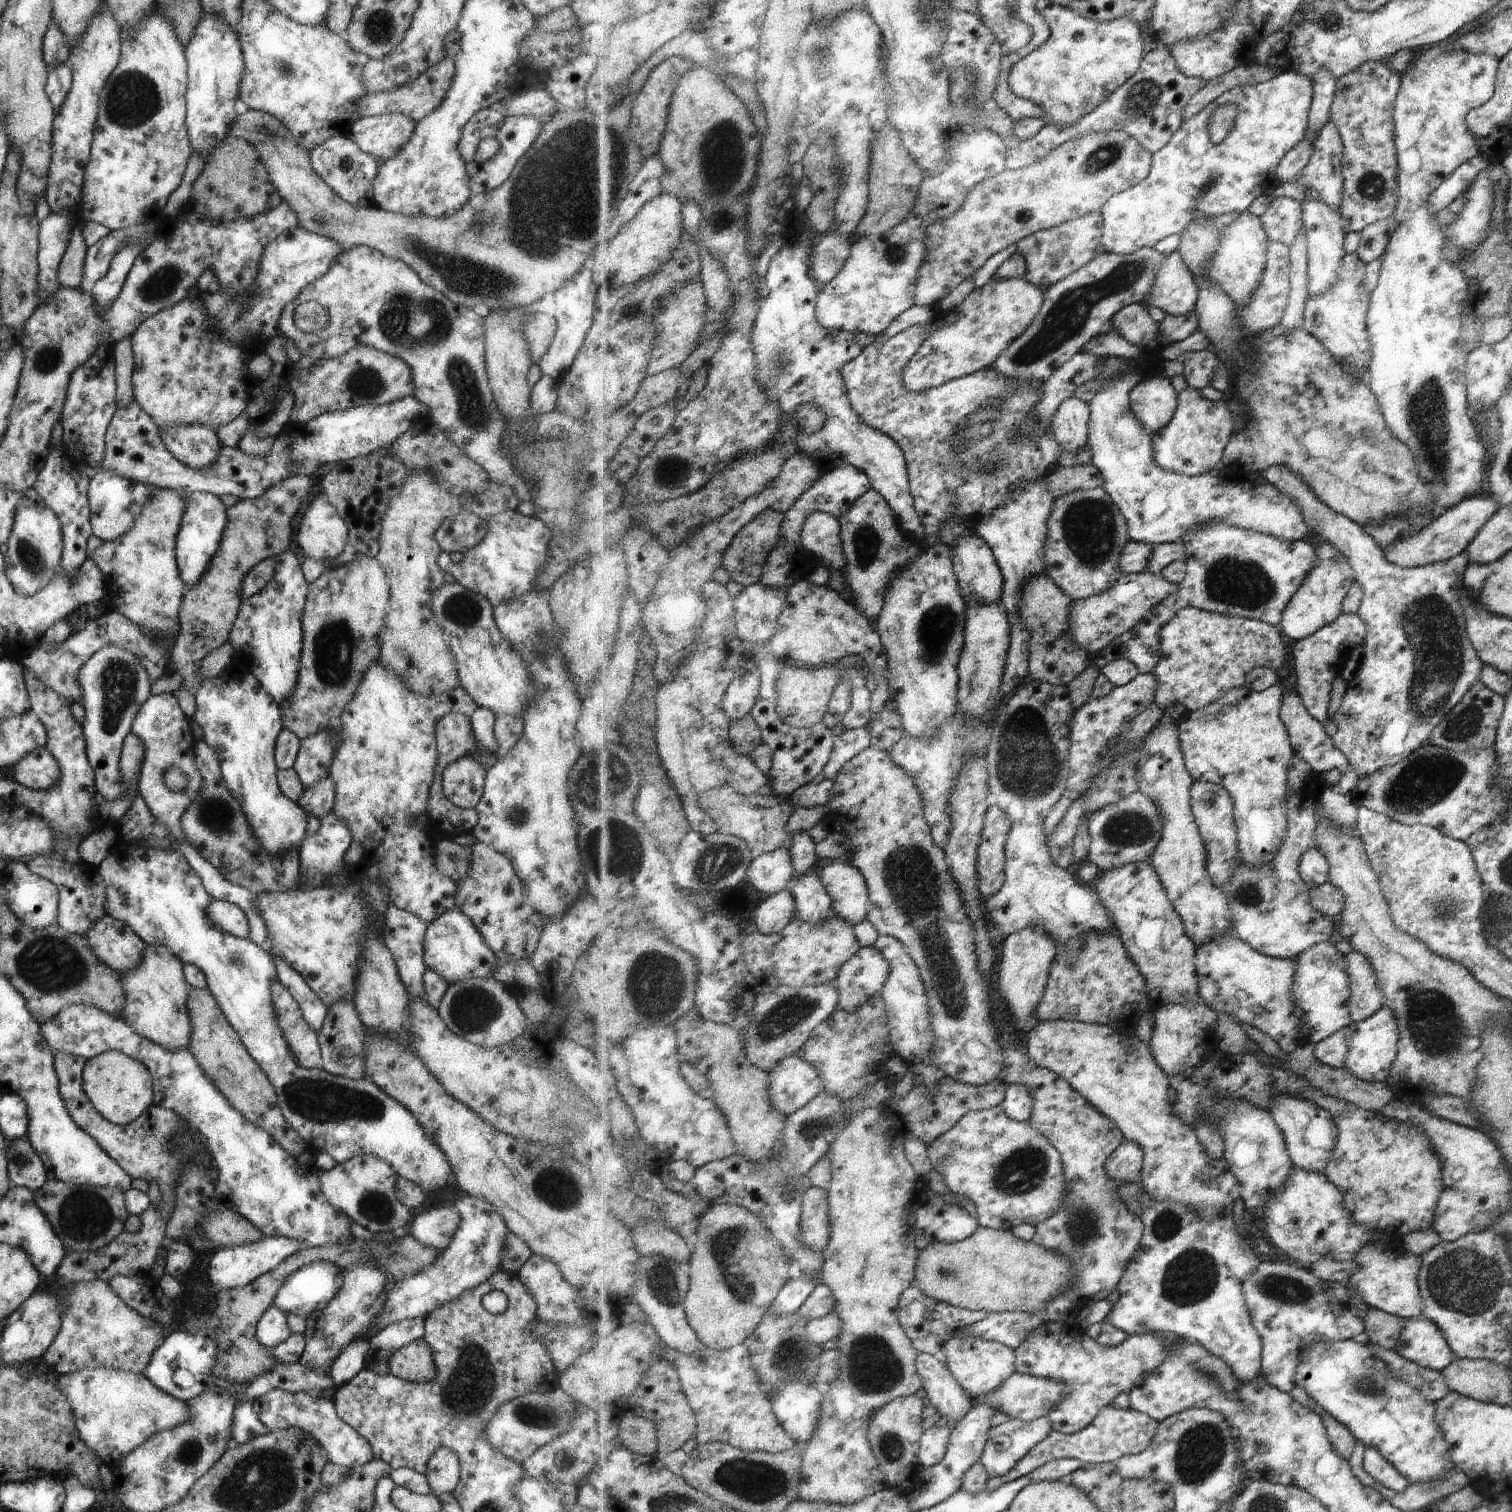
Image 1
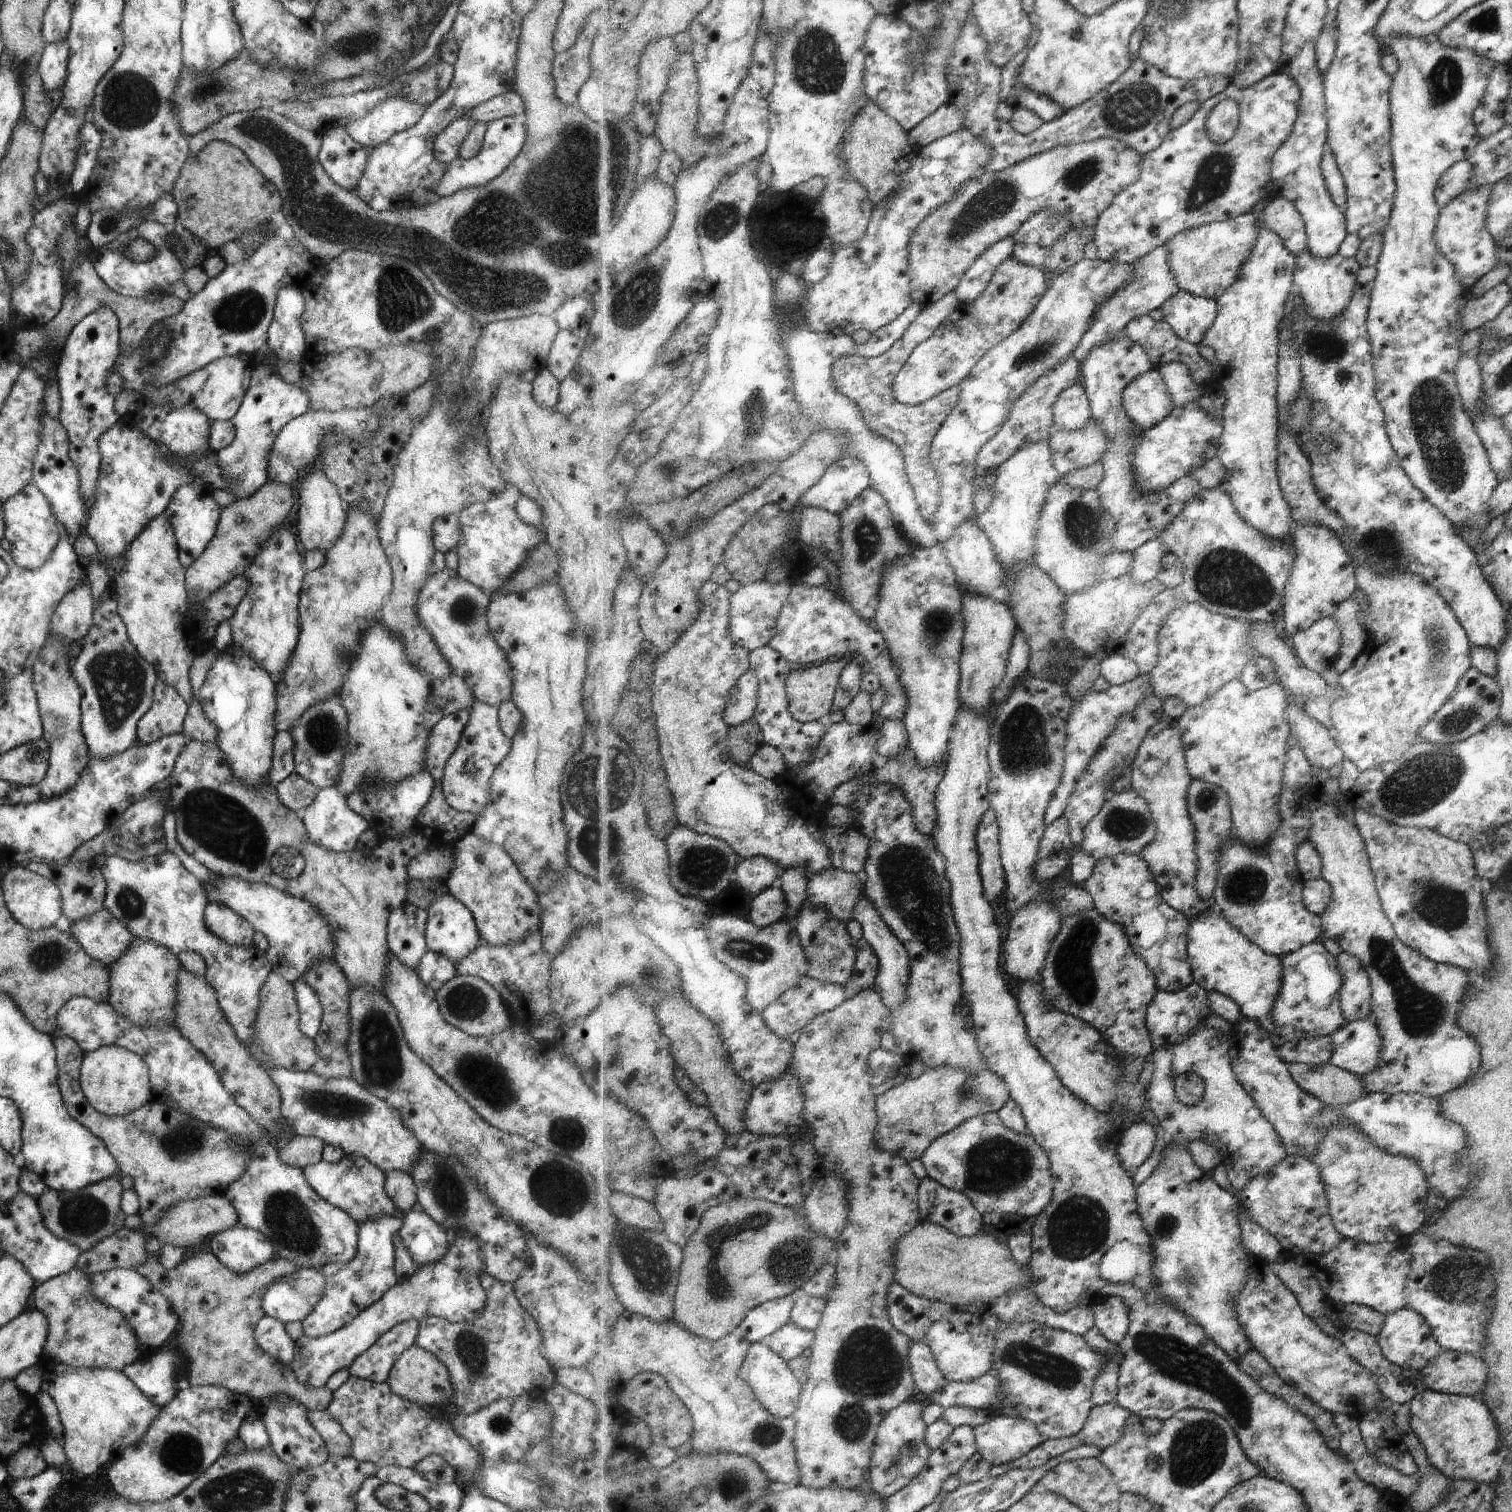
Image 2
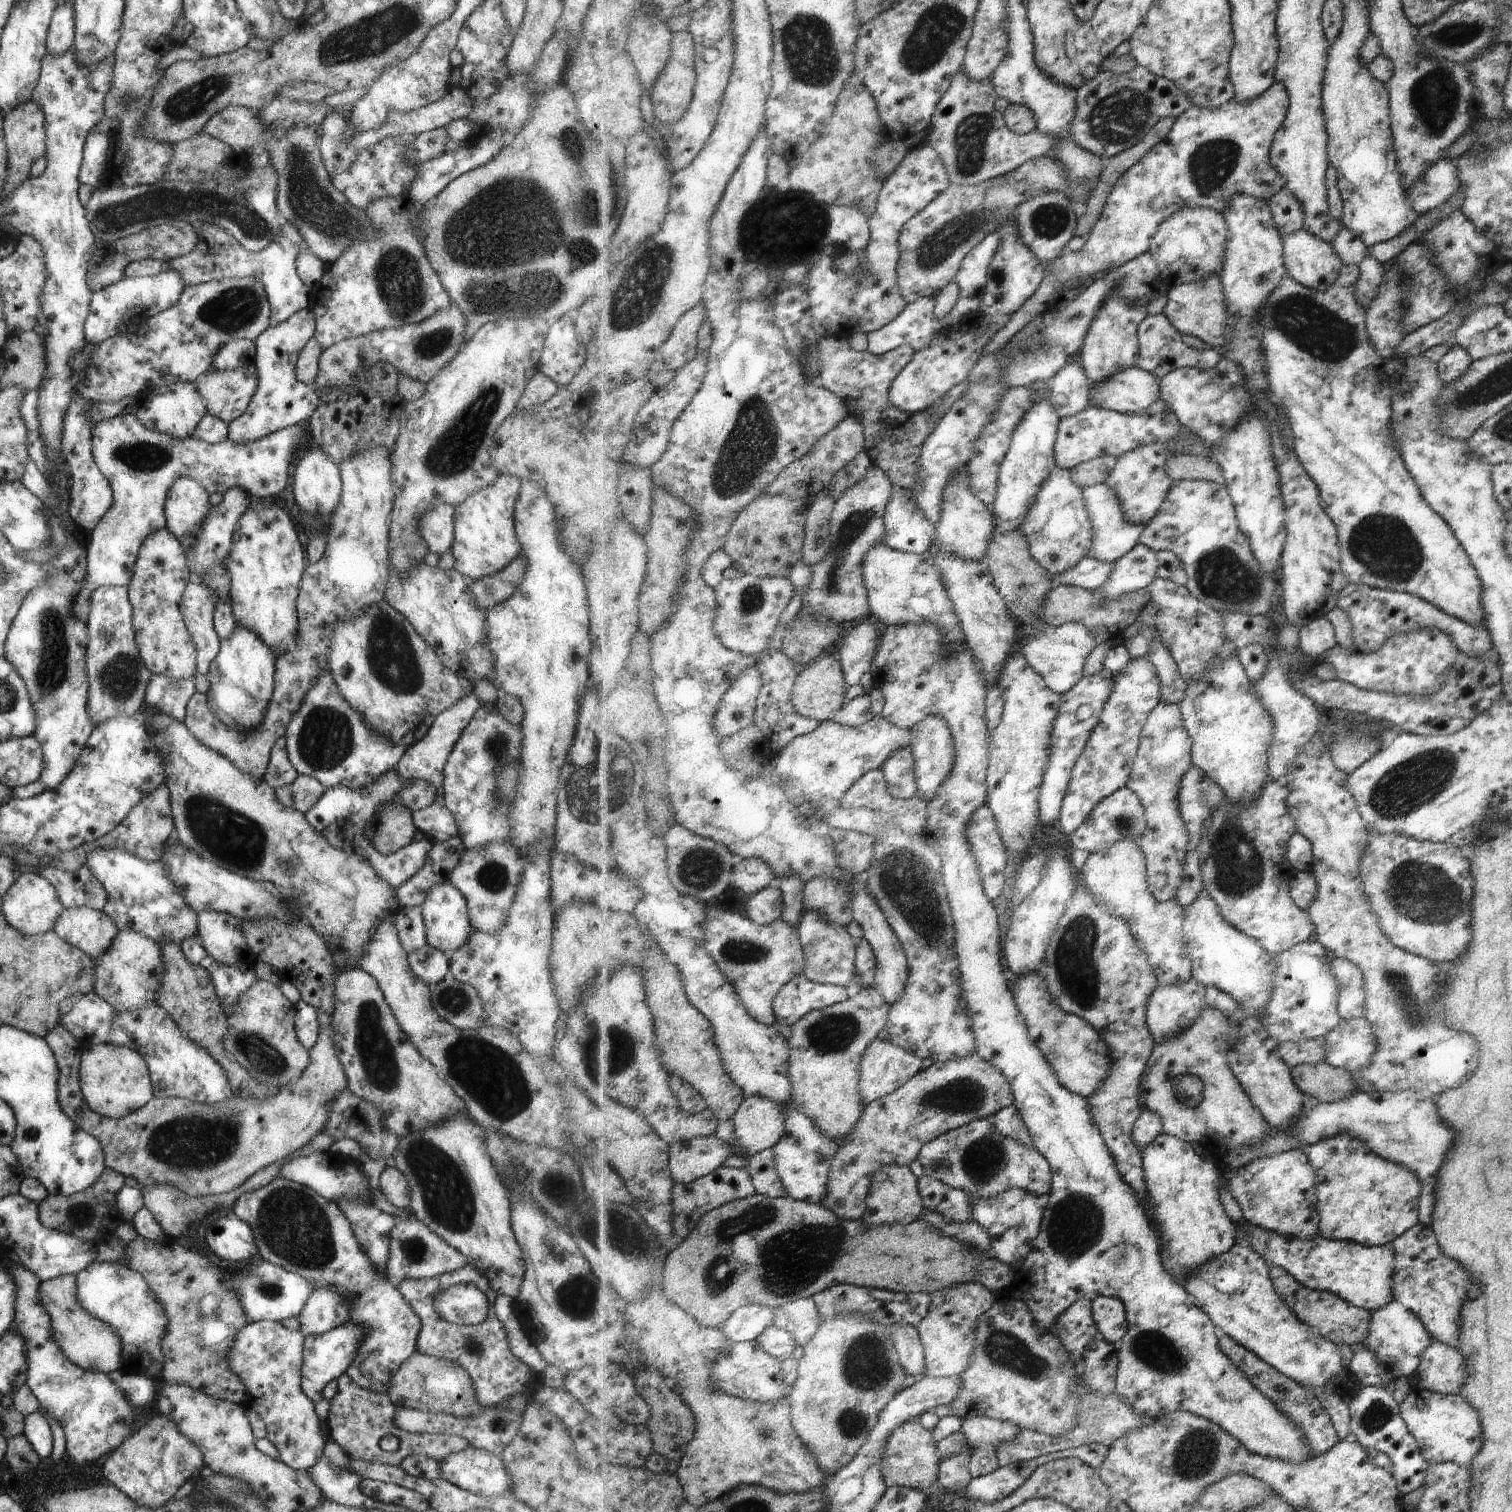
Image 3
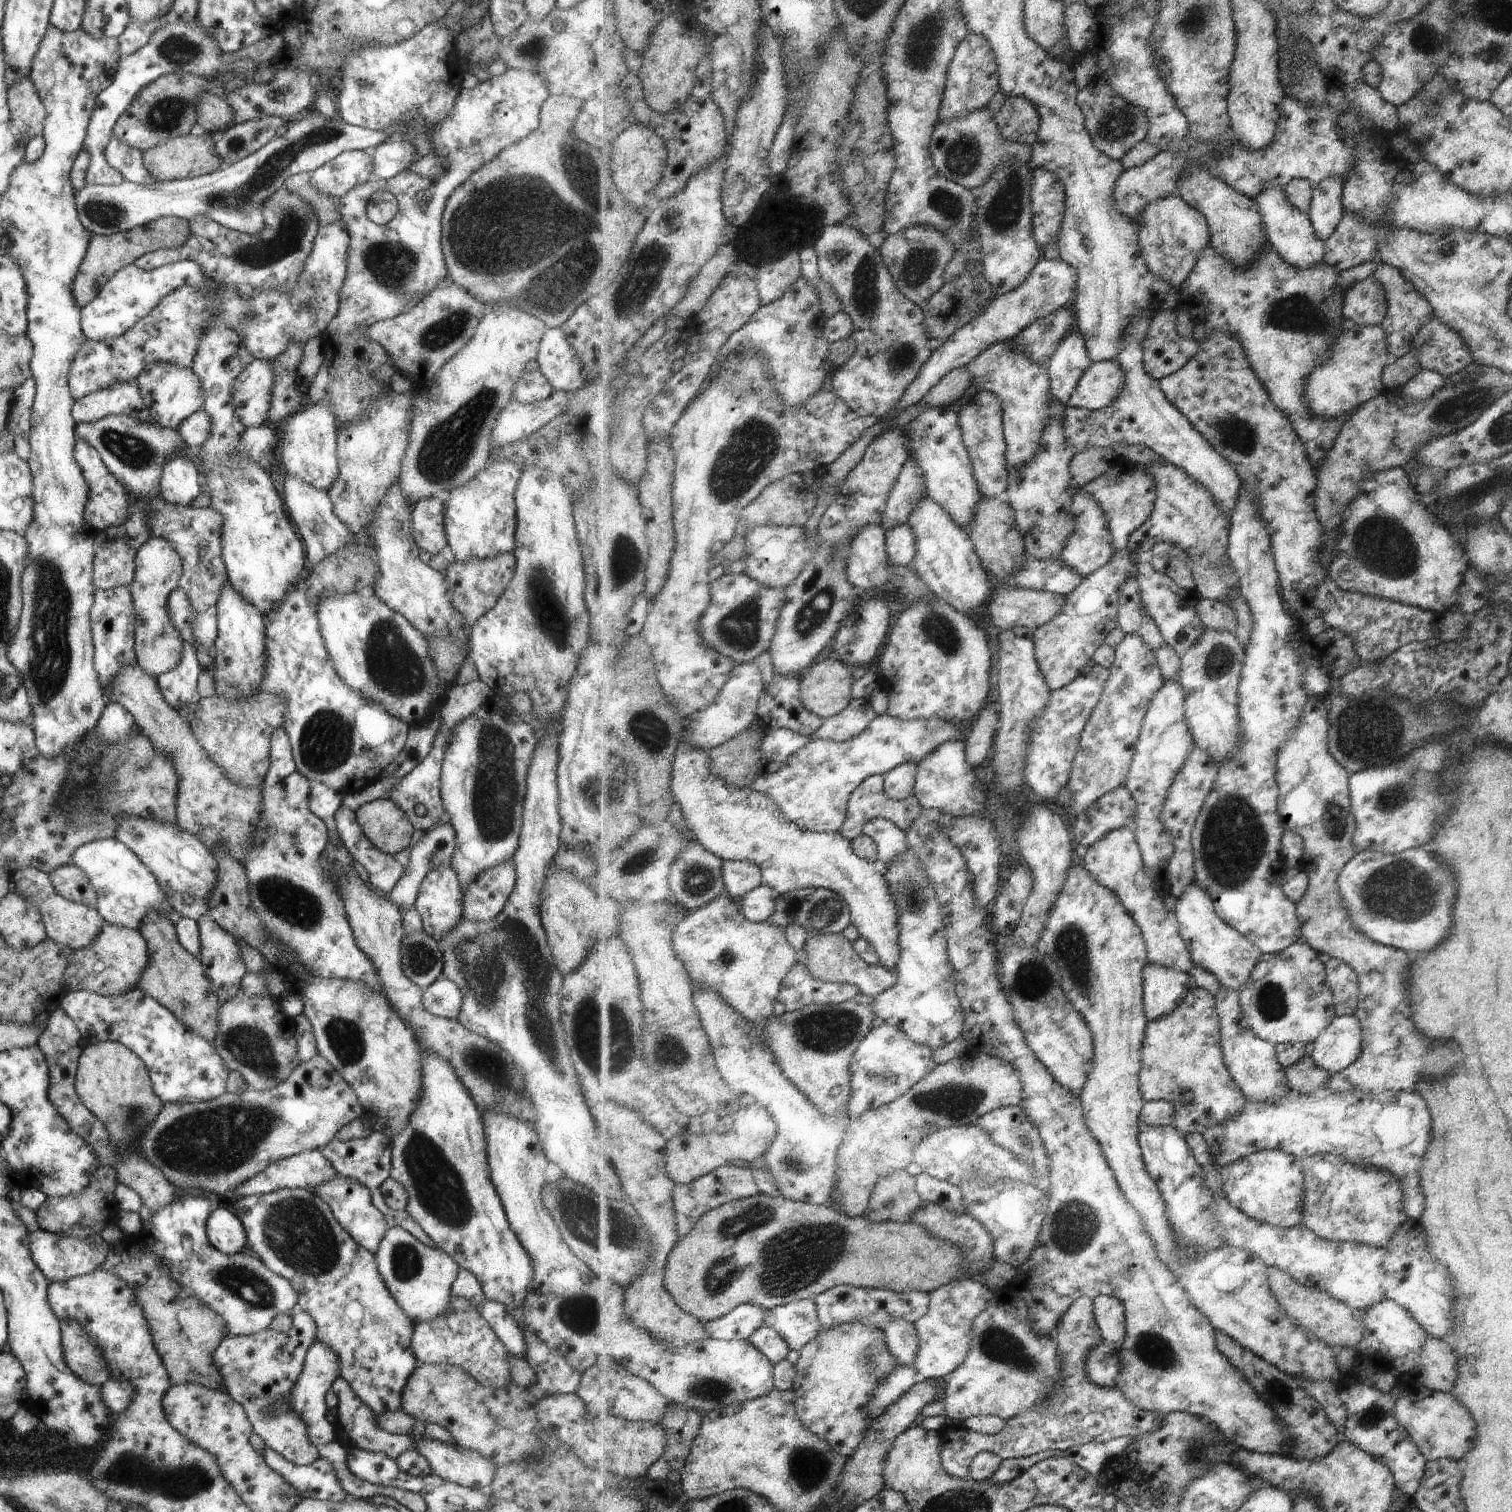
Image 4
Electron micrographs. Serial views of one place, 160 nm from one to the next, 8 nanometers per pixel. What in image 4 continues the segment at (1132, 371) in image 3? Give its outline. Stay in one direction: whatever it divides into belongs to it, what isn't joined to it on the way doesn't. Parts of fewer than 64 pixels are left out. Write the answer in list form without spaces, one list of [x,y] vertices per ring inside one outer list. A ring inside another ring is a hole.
[[[1113,360],[1092,362],[1085,370],[1085,376],[1079,380],[1077,390],[1069,398],[1067,406],[1101,410],[1115,404],[1125,386],[1125,372],[1121,364]]]

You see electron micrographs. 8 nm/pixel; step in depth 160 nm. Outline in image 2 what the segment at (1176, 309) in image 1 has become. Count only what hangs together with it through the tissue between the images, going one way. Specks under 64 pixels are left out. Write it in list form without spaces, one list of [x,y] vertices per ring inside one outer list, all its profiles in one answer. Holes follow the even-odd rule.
[[[1160,247],[1153,250],[1135,264],[1133,272],[1135,272],[1133,280],[1125,288],[1119,288],[1101,306],[1097,306],[1091,328],[1072,355],[1081,364],[1087,359],[1093,348],[1103,346],[1109,340],[1115,340],[1131,321],[1149,314],[1151,310],[1161,309],[1161,306],[1168,302],[1169,298],[1173,298],[1177,292],[1182,290],[1169,268],[1169,248]]]

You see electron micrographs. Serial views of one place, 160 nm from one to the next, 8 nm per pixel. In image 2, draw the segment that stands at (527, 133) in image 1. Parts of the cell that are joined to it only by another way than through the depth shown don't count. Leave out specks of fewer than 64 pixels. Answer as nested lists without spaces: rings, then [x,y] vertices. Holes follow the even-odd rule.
[[[509,116],[491,120],[487,123],[487,130],[485,130],[485,136],[483,136],[479,152],[467,159],[460,157],[453,158],[445,166],[445,172],[441,172],[441,178],[435,182],[435,188],[431,190],[433,197],[448,196],[453,194],[453,192],[457,192],[457,190],[461,190],[461,188],[484,186],[489,180],[493,180],[515,158],[517,152],[521,150],[523,142],[525,142],[523,123],[518,124]]]

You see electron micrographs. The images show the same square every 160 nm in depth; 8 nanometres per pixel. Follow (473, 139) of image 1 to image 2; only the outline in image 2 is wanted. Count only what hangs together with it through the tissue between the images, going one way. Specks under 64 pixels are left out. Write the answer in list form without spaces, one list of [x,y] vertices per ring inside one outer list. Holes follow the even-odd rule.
[[[458,117],[449,122],[449,125],[445,126],[441,132],[437,132],[432,149],[435,160],[447,165],[453,158],[456,158],[457,150],[473,124],[474,122],[467,118]]]

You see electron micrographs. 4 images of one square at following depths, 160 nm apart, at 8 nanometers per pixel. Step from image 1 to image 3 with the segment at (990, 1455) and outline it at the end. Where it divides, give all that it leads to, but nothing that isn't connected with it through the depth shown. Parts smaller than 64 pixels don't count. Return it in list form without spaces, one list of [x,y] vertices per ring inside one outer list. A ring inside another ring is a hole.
[[[983,1416],[965,1421],[961,1431],[968,1445],[989,1447],[1001,1440],[1013,1440],[1017,1432],[1017,1425],[1010,1421]]]

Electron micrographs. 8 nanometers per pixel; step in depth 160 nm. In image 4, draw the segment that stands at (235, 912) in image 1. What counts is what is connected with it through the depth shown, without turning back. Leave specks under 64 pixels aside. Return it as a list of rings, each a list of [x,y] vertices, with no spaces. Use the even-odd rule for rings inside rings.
[[[207,914],[197,918],[199,955],[198,960],[203,968],[203,976],[211,982],[211,988],[220,1003],[225,1003],[229,998],[233,998],[240,992],[240,979],[246,972],[245,964],[237,950],[235,939],[227,932],[224,932]]]

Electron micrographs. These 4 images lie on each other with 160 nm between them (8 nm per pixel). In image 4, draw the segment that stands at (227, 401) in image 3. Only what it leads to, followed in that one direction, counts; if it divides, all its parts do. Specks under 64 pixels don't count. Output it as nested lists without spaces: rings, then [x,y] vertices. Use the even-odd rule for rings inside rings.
[[[254,359],[238,376],[229,401],[235,418],[246,428],[257,427],[267,418],[271,406],[271,386],[275,370],[271,360]]]

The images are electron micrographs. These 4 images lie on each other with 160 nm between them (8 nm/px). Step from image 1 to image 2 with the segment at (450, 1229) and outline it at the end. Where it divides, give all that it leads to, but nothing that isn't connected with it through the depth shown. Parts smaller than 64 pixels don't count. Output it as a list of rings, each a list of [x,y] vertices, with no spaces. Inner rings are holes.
[[[412,1208],[402,1220],[397,1236],[409,1252],[415,1267],[433,1264],[447,1253],[447,1234],[443,1226],[431,1220],[425,1212]]]

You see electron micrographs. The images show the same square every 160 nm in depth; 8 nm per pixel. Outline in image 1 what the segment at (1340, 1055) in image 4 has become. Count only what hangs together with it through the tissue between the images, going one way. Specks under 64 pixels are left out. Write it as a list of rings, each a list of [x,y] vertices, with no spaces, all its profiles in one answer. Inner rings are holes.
[[[1384,1007],[1368,1020],[1353,1022],[1349,1026],[1350,1042],[1349,1052],[1347,1052],[1346,1069],[1354,1076],[1360,1077],[1366,1082],[1381,1082],[1389,1077],[1389,1068],[1392,1067],[1393,1060],[1396,1059],[1397,1036],[1396,1018],[1389,1008]]]

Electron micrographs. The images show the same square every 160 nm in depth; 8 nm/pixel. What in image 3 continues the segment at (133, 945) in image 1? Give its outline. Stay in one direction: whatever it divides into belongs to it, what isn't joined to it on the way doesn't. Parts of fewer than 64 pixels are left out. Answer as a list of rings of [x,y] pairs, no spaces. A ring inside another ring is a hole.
[[[83,906],[63,908],[52,931],[59,940],[79,948],[91,959],[99,958],[118,932],[109,916]]]

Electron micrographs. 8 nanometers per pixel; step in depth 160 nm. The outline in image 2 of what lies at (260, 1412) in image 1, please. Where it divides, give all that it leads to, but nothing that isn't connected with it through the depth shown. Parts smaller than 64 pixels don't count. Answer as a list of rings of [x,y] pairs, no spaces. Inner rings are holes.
[[[326,1409],[307,1411],[307,1420],[321,1436],[328,1454],[333,1456],[348,1456],[351,1442],[345,1436],[339,1423],[329,1415]]]

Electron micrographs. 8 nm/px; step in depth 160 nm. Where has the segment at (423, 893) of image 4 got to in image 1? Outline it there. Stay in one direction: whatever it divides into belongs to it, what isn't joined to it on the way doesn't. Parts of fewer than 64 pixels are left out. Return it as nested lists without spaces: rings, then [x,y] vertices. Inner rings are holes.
[[[457,907],[446,910],[435,920],[432,920],[425,929],[422,942],[423,962],[427,969],[437,972],[447,984],[460,980],[486,979],[496,966],[496,956],[485,944],[481,933],[475,925]]]

